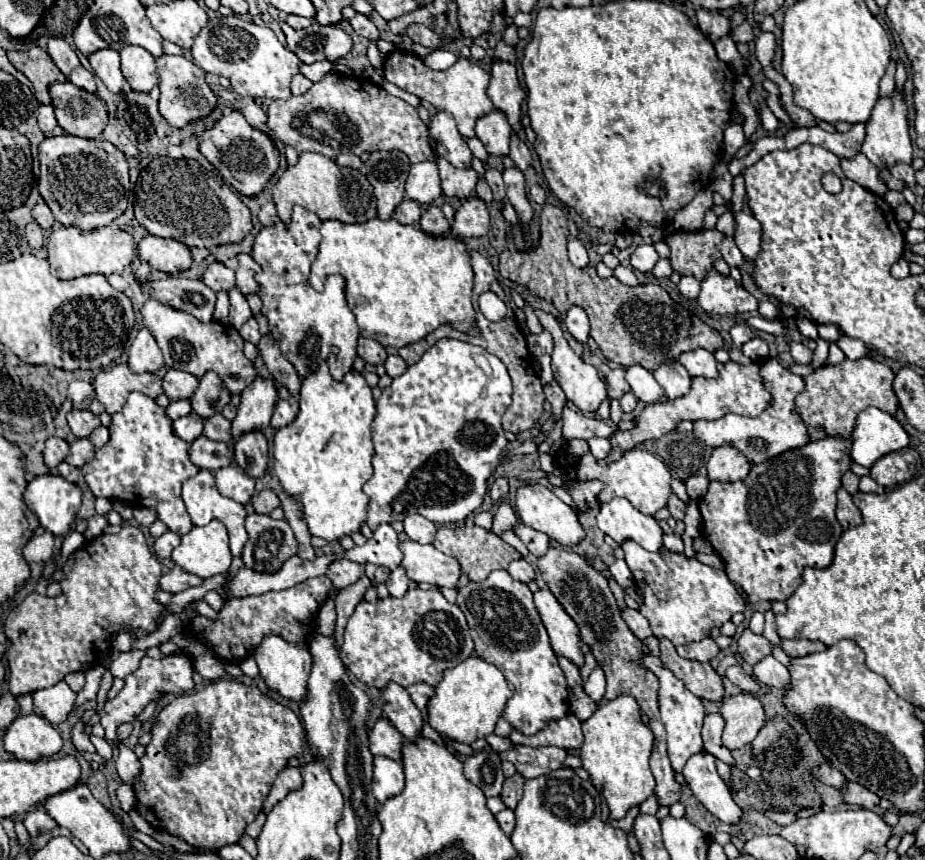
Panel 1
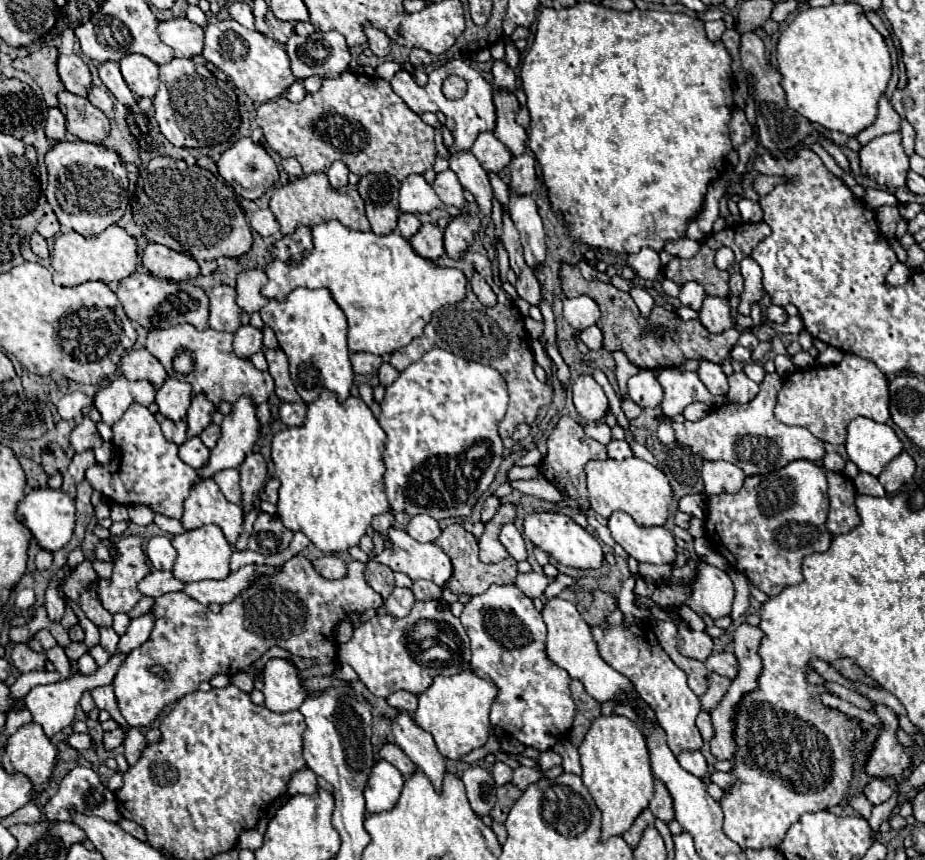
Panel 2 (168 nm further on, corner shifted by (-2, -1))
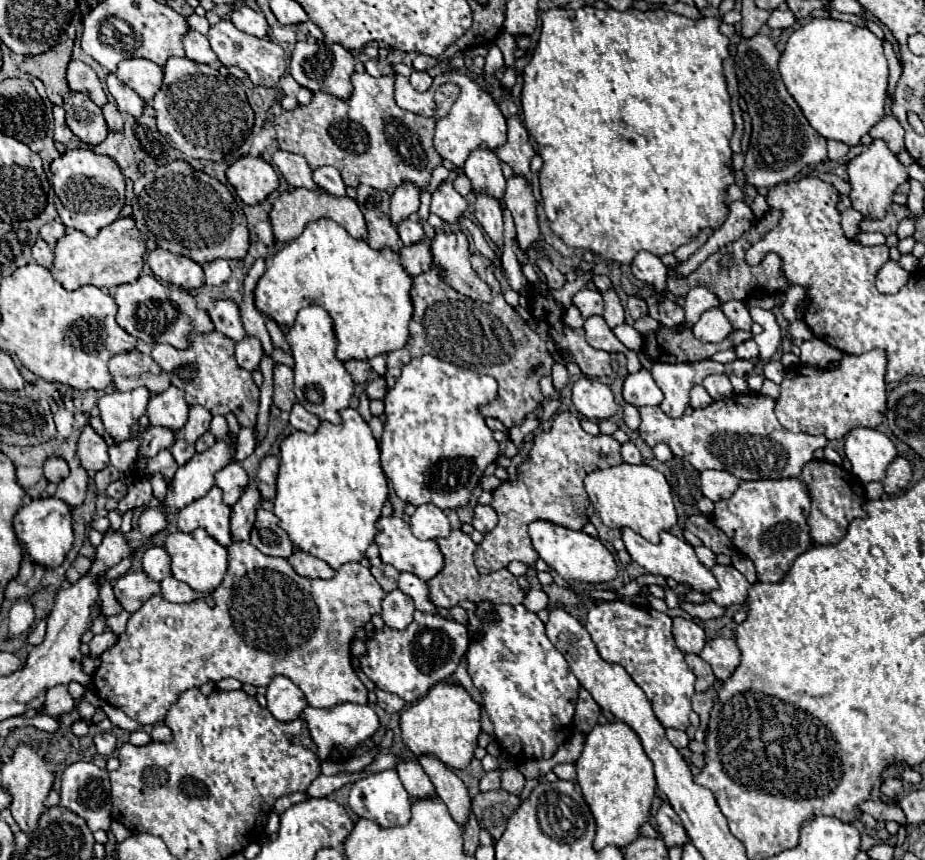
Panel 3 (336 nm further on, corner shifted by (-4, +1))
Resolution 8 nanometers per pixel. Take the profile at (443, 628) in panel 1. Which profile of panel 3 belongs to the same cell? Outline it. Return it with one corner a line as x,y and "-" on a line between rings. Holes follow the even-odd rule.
415,611
413,623
403,631
385,627
367,639
367,655
359,657
363,673
383,691
399,695
405,703
415,703
435,685
451,677
469,647
465,625
447,621
443,615

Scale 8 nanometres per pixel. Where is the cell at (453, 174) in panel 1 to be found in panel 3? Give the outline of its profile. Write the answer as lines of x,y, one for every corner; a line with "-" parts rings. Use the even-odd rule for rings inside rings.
443,183
431,197
431,213
439,215
447,223
457,223
457,219
467,209
467,201
453,189
451,183

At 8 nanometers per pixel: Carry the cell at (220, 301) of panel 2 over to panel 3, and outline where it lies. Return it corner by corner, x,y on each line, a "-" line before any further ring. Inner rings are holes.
229,299
215,301
215,307
209,311
209,317
211,317
213,325
215,325
215,331
223,333
233,343
237,343
237,341
247,337
243,325
241,325
239,307
233,301
229,301

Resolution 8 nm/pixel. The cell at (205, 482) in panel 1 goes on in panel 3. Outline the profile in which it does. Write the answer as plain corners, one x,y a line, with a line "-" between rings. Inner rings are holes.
211,487
211,491
187,505
177,513
177,525
183,533
193,533
197,527
205,529
219,545
229,547
233,543
231,529
229,529
231,507
223,505
221,489

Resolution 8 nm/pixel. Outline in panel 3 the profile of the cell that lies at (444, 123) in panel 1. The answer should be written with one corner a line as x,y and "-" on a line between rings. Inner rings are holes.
487,193
477,195
475,219
483,227
483,233
487,233
489,239
499,247
499,251
503,251
503,215
497,199
489,197

